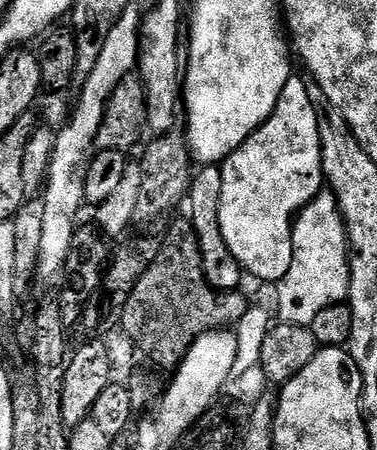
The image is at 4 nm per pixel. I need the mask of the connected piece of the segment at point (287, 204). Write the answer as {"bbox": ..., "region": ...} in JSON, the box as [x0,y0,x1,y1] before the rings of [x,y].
{"bbox":[218,75,323,283],"region":[[[291,75],[278,97],[269,117],[247,137],[241,147],[221,162],[223,187],[219,197],[218,221],[223,243],[231,256],[249,275],[259,277],[262,283],[279,282],[294,256],[292,240],[295,217],[315,200],[323,190],[320,112],[314,106],[310,93],[298,75]]]}

